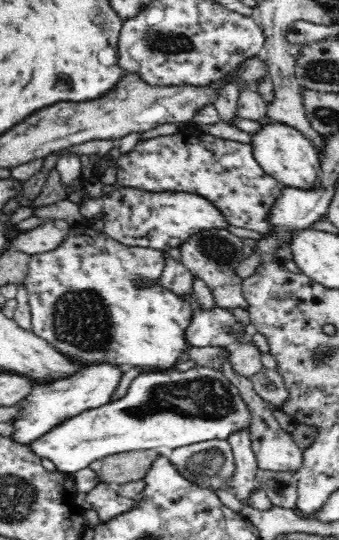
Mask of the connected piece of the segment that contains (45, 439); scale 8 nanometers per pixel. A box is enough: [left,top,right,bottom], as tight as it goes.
[26,365,250,477]

